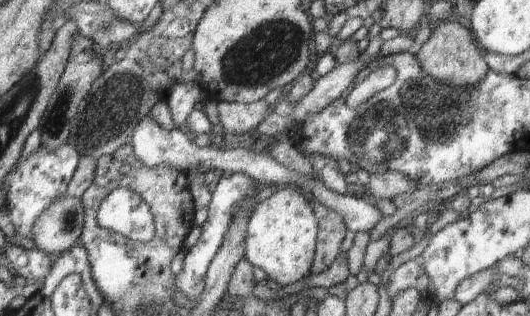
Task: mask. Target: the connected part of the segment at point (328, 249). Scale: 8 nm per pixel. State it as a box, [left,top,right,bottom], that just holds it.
[308,198,347,274]

